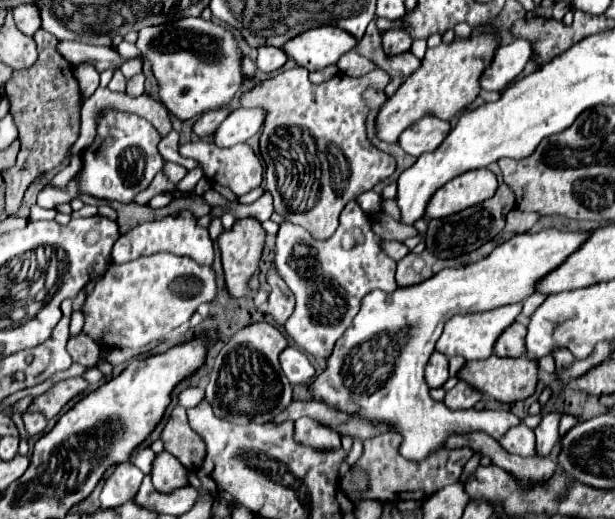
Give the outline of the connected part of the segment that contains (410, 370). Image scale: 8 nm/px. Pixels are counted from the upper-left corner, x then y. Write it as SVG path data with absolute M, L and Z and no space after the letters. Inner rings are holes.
M556 228L518 234L474 264L444 268L422 284L398 288L390 294L382 290L370 292L364 296L350 328L336 342L328 358L328 368L312 382L310 392L314 398L342 412L358 412L368 420L390 424L404 438L400 454L414 462L424 460L434 448L444 446L444 440L452 432L484 430L500 440L508 428L520 424L518 416L508 410L448 410L442 402L430 398L424 366L450 316L486 312L522 302L534 294L538 282L574 254L588 236L590 232L562 232Z

